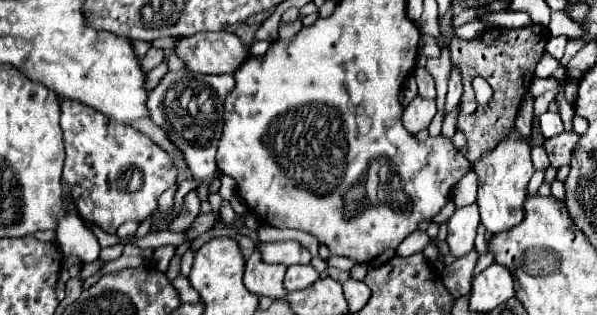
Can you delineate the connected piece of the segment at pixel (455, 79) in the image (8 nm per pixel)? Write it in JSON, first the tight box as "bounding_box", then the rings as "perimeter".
{"bounding_box":[446,67,462,111],"perimeter":[[[452,67],[446,95],[446,111],[452,111],[460,103],[460,97],[462,97],[462,77],[458,75],[458,67]]]}

